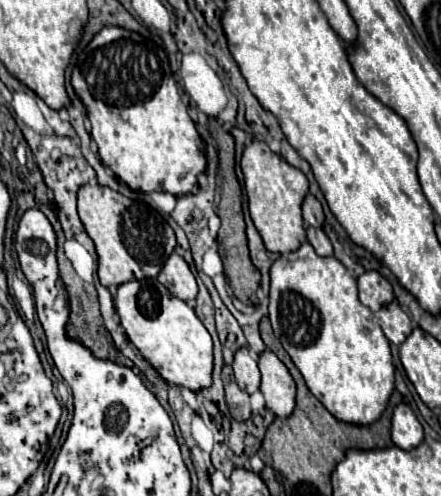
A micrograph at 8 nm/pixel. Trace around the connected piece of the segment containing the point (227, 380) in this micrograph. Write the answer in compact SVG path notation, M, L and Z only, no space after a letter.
M224 366L222 380L224 380L224 390L226 390L226 404L230 408L232 418L238 422L248 420L250 418L250 396L238 388L230 366Z

